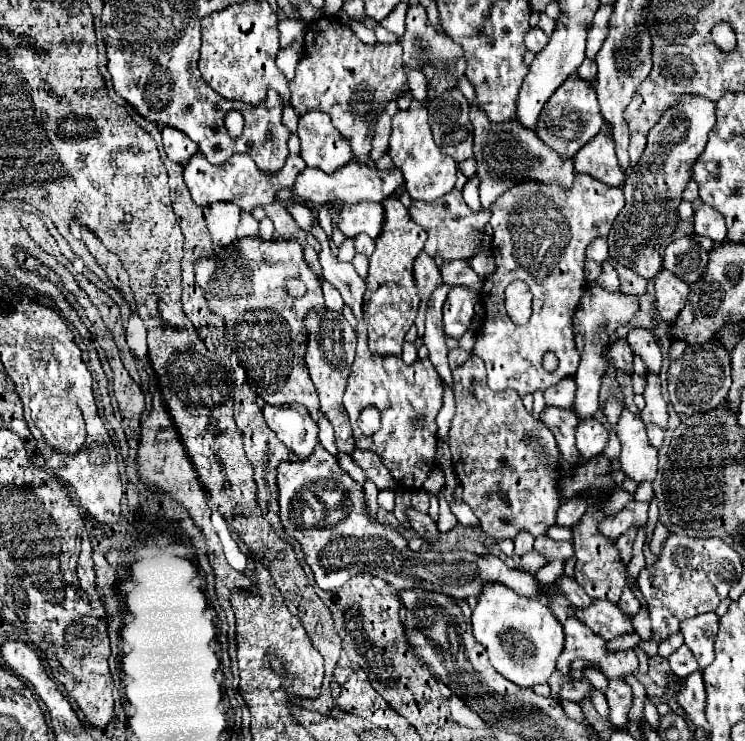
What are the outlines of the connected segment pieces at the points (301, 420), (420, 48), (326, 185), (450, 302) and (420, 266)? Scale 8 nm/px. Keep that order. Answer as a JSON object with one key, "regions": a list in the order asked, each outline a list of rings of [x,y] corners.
{"regions":[[[[265,405],[263,417],[291,453],[305,459],[315,451],[319,429],[303,405]]],[[[413,5],[407,9],[407,21],[405,21],[405,35],[399,37],[399,43],[403,47],[403,61],[413,67],[423,71],[429,79],[431,79],[431,87],[433,91],[431,97],[437,97],[439,93],[451,89],[457,85],[457,81],[463,77],[465,73],[465,57],[463,57],[463,49],[453,43],[447,35],[437,33],[429,23],[427,23],[427,15],[425,9],[421,5]]],[[[349,163],[349,165],[339,167],[333,173],[323,173],[321,169],[307,167],[305,171],[301,171],[297,175],[297,179],[291,187],[291,199],[301,201],[301,203],[311,203],[315,209],[319,209],[327,201],[343,201],[347,205],[361,203],[361,201],[381,203],[383,199],[393,195],[399,187],[403,187],[403,175],[397,169],[395,171],[379,171],[379,169],[371,169],[367,165]]],[[[457,285],[451,287],[447,301],[443,305],[443,331],[447,337],[461,339],[461,335],[469,329],[473,319],[473,305],[479,301],[479,293],[475,289]]],[[[425,251],[419,253],[419,257],[413,263],[413,277],[415,277],[415,287],[417,287],[417,295],[421,299],[419,303],[419,311],[417,311],[417,331],[419,337],[423,337],[423,327],[425,327],[425,309],[427,309],[427,301],[431,295],[431,289],[435,289],[435,285],[441,285],[441,275],[439,275],[439,267],[435,265],[433,257],[429,257]]]]}

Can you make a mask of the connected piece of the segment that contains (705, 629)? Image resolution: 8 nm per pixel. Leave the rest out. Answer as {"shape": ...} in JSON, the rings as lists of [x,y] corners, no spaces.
{"shape":[[[701,613],[683,621],[681,635],[685,637],[685,645],[693,651],[701,669],[705,669],[713,661],[713,641],[719,629],[717,613]]]}

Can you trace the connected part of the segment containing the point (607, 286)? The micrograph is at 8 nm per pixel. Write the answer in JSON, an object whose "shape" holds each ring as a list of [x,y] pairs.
{"shape":[[[607,261],[602,263],[601,275],[595,280],[595,284],[600,285],[607,291],[617,291],[620,281],[616,270]]]}

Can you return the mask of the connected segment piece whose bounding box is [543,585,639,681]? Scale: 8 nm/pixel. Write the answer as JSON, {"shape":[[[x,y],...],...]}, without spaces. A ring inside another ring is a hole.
{"shape":[[[553,585],[543,587],[543,591],[545,591],[547,597],[549,597],[549,609],[553,611],[553,615],[561,621],[561,625],[563,625],[563,629],[565,629],[565,649],[563,649],[563,653],[561,653],[561,657],[559,657],[559,665],[557,665],[559,671],[563,671],[563,673],[569,671],[571,661],[573,661],[573,659],[579,659],[579,657],[591,661],[607,679],[621,679],[621,681],[623,681],[627,675],[633,675],[633,673],[637,671],[639,659],[637,659],[637,655],[635,655],[633,649],[627,649],[627,651],[609,651],[609,649],[607,649],[607,641],[605,641],[603,637],[591,633],[591,629],[587,629],[581,621],[575,621],[575,617],[571,617],[571,615],[567,613],[567,609],[571,607],[571,603],[569,603],[565,597],[559,597],[559,595],[555,593],[555,587],[553,587]]]}

